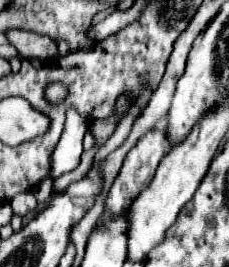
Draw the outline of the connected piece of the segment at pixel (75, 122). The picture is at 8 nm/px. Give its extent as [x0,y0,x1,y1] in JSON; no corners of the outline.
[51,108,85,178]

